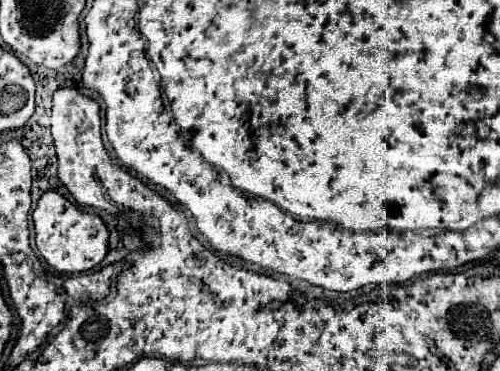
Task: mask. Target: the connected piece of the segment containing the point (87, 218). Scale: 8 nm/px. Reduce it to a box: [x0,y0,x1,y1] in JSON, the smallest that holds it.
[32,190,108,274]

